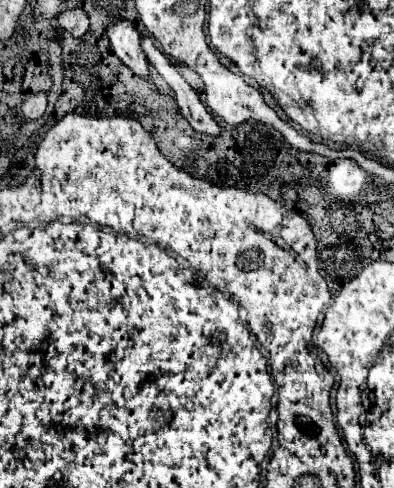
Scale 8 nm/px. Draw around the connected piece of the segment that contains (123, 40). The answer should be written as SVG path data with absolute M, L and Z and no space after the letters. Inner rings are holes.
M118 18L114 24L106 28L114 54L136 74L148 76L148 60L140 48L140 34L132 26L132 22Z

